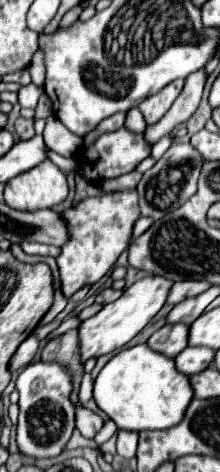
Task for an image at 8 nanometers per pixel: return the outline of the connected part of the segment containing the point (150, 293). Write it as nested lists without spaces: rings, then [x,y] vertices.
[[[145,276],[125,288],[123,296],[107,306],[93,318],[83,320],[79,328],[79,340],[81,344],[81,360],[87,361],[89,358],[98,358],[103,354],[121,350],[129,340],[133,340],[149,322],[151,318],[163,308],[167,302],[167,292],[171,290],[171,280],[165,276]]]

